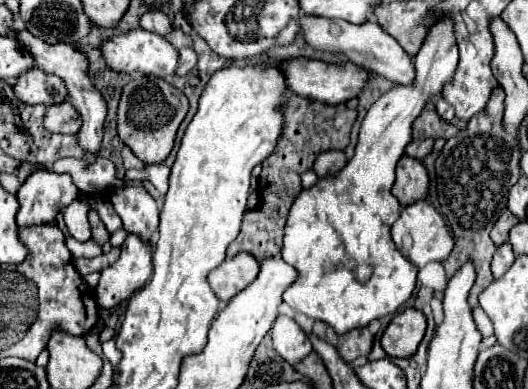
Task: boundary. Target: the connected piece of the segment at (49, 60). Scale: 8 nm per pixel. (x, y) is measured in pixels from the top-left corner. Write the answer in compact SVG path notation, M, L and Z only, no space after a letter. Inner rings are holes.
M21 30L21 32L17 34L17 38L31 50L31 54L33 54L37 66L39 66L43 72L55 74L55 76L63 78L63 82L65 82L65 86L67 86L67 90L69 90L69 102L77 108L77 112L79 112L81 118L83 118L83 126L81 126L81 130L79 130L79 134L77 134L79 144L81 144L87 152L97 154L99 144L101 144L101 138L103 138L103 124L105 124L105 118L107 118L107 102L105 102L105 98L99 94L99 90L95 90L95 84L91 82L87 56L85 56L79 48L75 48L75 46L71 46L71 44L63 44L63 42L61 42L61 44L47 44L47 42L35 38L33 34L29 34L27 30Z

